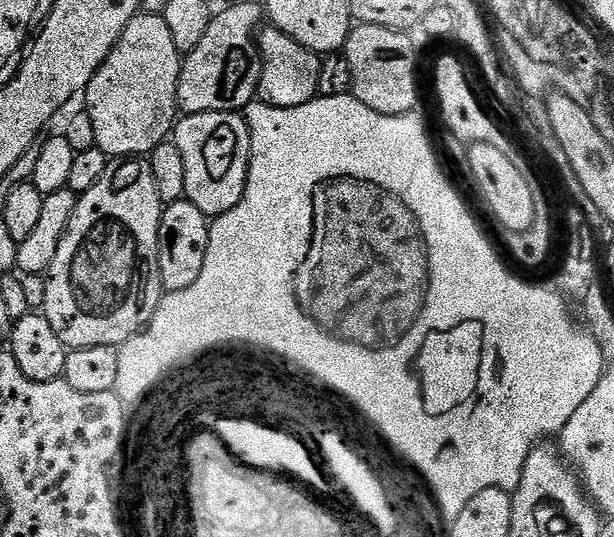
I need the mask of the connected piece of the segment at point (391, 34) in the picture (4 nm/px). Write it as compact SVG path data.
M358 23L347 37L343 53L352 65L352 94L373 112L385 116L412 113L418 106L417 52L410 33Z

